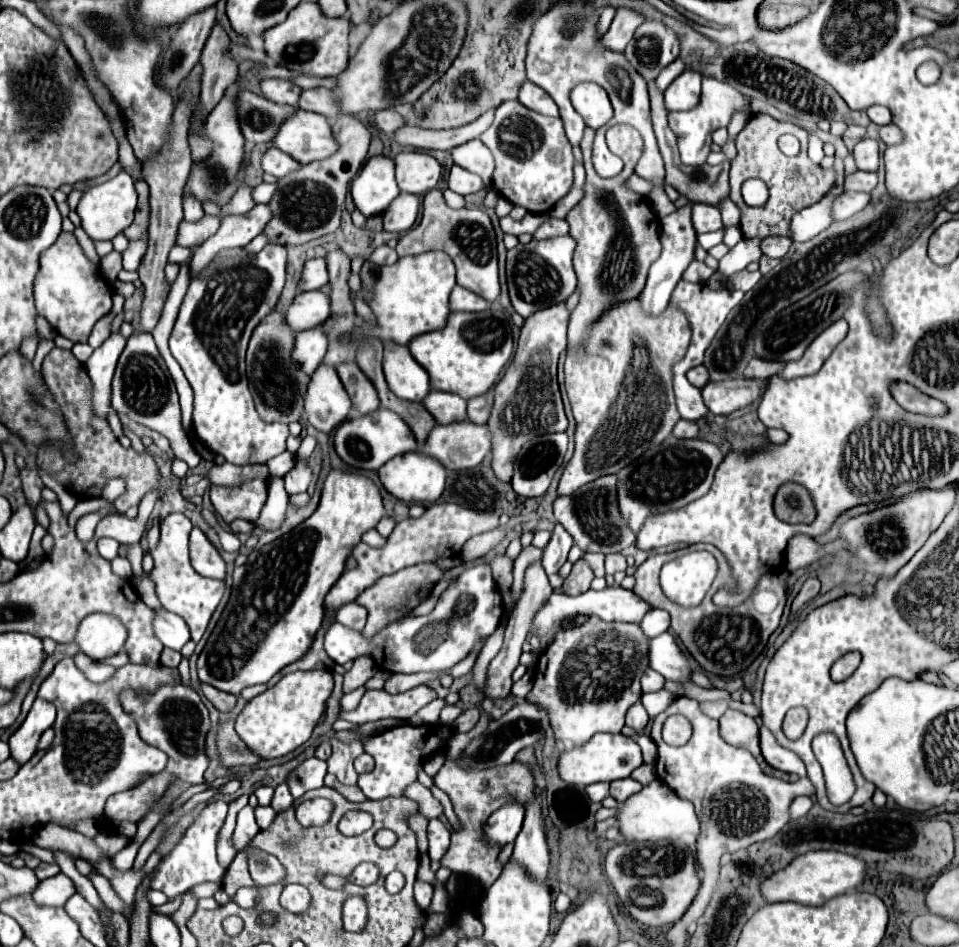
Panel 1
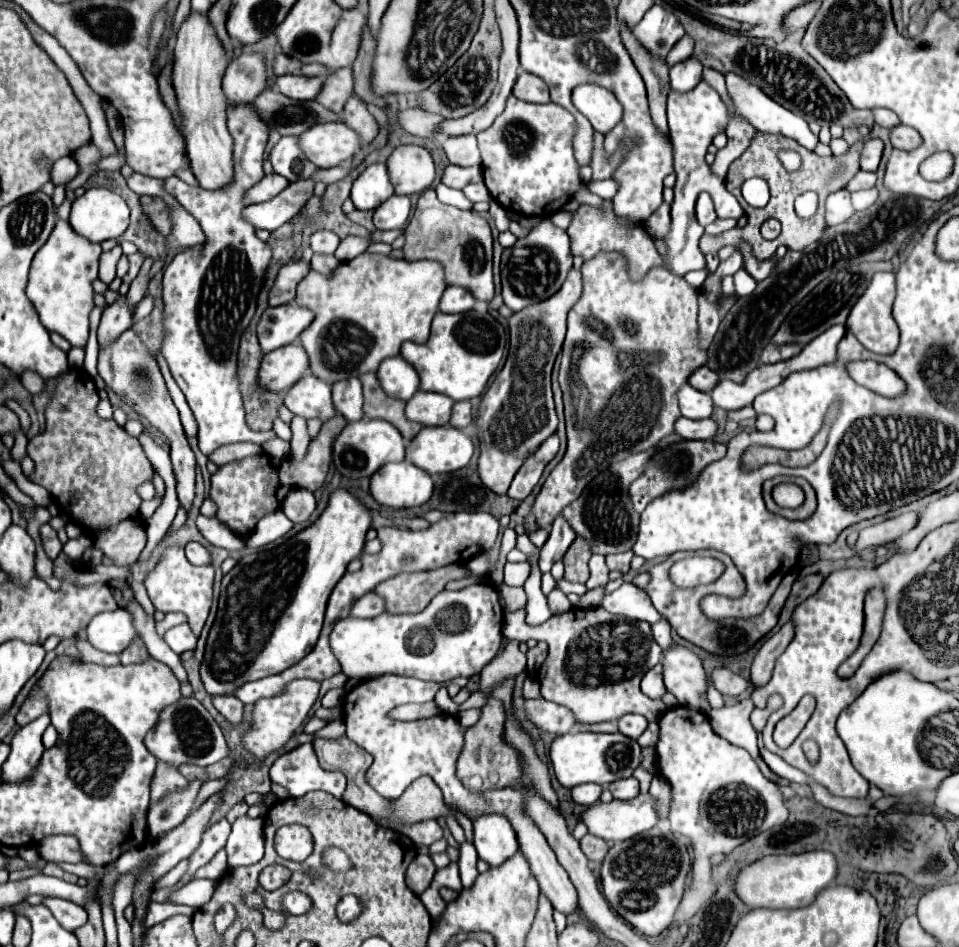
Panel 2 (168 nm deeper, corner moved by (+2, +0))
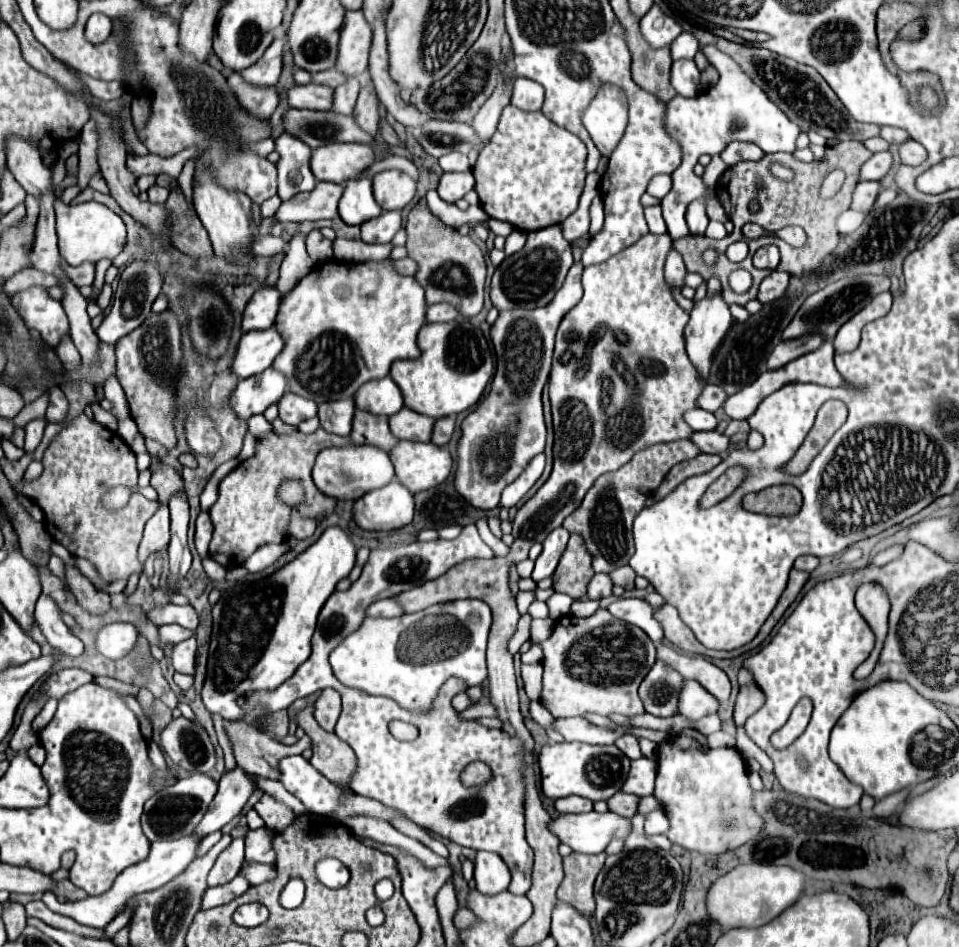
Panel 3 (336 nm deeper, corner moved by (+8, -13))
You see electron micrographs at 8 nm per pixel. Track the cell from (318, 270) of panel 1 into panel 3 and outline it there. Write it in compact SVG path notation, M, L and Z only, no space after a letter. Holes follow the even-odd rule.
M264 285L254 293L250 303L246 305L244 319L242 319L242 331L252 331L252 329L268 329L274 325L278 307L280 307L282 295L276 287Z

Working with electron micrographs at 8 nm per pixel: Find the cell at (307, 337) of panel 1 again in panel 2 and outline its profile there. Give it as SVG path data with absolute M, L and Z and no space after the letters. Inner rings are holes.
M300 344L282 346L270 354L264 354L258 372L260 388L268 392L286 392L308 370L308 356Z

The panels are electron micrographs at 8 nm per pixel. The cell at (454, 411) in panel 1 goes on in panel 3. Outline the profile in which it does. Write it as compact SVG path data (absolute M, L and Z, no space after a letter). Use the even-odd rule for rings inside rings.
M404 407L402 411L398 411L396 415L390 417L390 431L394 433L394 437L426 443L432 437L434 423L436 423L436 419L420 415L416 411Z

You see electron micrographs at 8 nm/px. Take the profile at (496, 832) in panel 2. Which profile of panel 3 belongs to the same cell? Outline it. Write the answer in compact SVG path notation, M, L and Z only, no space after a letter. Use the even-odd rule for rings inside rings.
M476 851L474 879L476 879L478 891L494 895L494 893L500 893L502 889L508 889L510 869L502 861L502 857L498 857L498 853Z

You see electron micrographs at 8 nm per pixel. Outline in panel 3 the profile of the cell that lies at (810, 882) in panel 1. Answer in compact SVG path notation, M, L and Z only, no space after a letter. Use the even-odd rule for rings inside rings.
M760 863L738 865L710 887L708 909L724 931L734 927L762 927L792 907L802 897L804 885L806 875L790 867Z

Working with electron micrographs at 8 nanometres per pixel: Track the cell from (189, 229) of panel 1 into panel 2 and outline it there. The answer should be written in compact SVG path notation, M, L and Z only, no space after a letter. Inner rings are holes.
M268 174L264 176L256 186L252 186L252 190L246 194L246 204L256 204L256 202L266 202L272 200L274 196L278 196L290 182L280 176L280 174Z

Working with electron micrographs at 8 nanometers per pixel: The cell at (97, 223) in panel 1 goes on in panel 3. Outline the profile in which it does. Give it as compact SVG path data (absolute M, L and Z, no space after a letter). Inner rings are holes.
M56 201L56 231L58 231L60 255L70 265L80 265L82 261L96 263L104 257L114 259L126 243L124 221L106 205L96 201L88 201L80 205L64 205L64 207L58 207L58 201Z

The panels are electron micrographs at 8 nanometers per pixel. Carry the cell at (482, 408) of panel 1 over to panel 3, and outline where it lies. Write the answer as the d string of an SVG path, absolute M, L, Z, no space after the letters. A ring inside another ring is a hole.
M450 415L450 417L442 417L442 419L436 419L436 425L434 425L434 433L432 433L432 443L436 445L446 445L454 433L454 427L456 427L456 417Z

